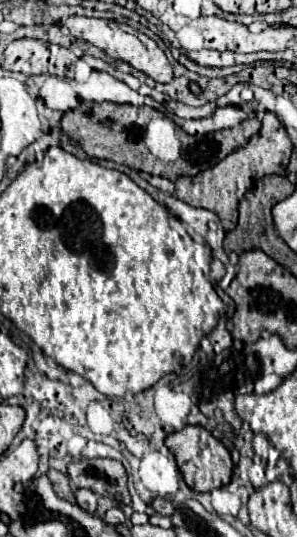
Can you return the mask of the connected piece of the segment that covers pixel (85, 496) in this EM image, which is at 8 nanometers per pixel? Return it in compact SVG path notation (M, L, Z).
M78 489L76 491L76 499L78 499L78 505L88 511L88 513L94 513L96 511L96 495L88 489Z

